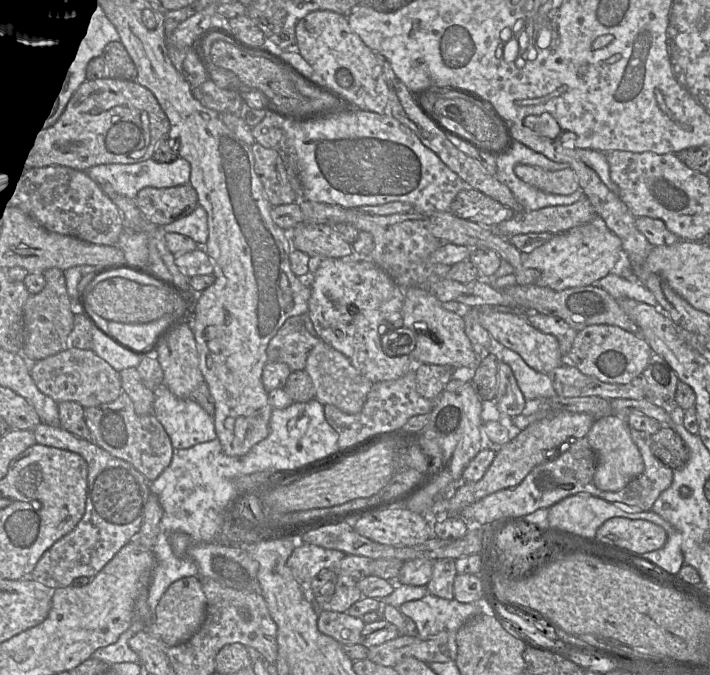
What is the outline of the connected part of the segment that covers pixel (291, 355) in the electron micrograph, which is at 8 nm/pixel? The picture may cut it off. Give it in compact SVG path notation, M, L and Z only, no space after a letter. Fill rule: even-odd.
M301 316L288 318L267 347L268 362L282 362L291 372L302 371L308 353L319 343L306 329Z

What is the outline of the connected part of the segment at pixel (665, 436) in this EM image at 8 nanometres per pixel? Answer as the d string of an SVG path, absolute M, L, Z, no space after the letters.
M661 427L651 435L651 451L655 457L673 470L685 466L690 457L687 444L670 427Z

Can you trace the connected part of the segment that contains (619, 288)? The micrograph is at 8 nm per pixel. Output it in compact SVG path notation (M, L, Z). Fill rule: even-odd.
M611 272L592 285L601 287L615 299L629 298L661 309L654 295L639 281L631 281Z

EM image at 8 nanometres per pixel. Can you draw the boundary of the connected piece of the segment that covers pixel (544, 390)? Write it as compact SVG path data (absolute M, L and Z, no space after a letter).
M497 346L498 361L507 363L516 378L517 384L527 401L548 399L556 396L551 376L535 371L522 357L505 346Z

